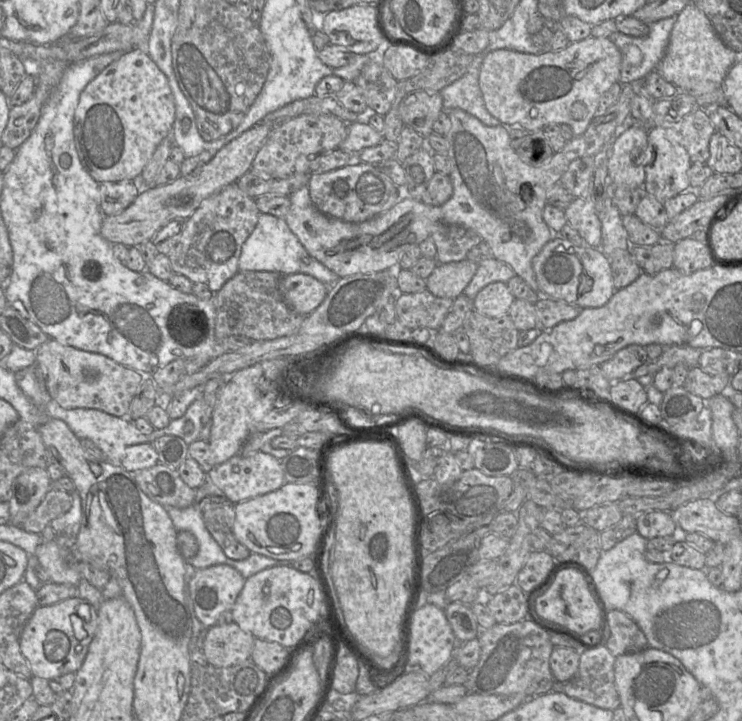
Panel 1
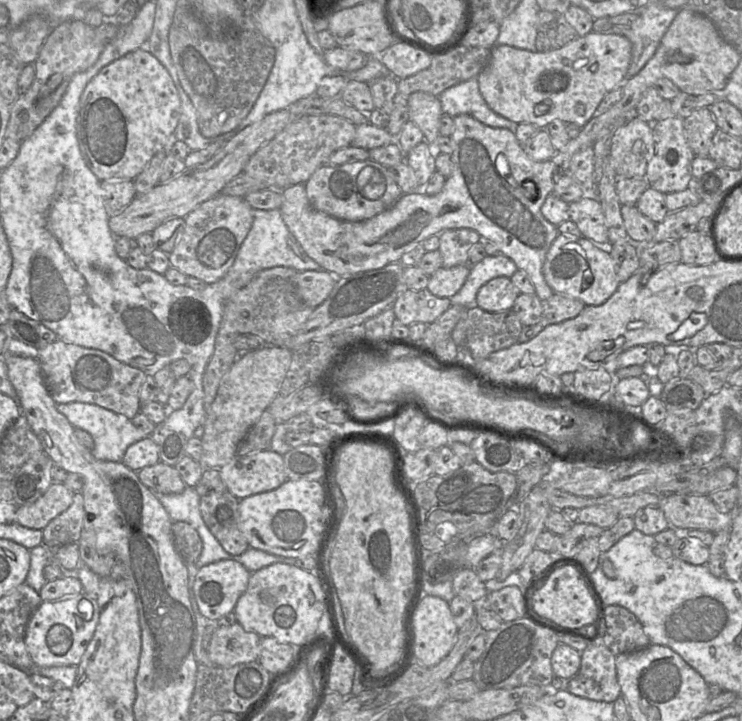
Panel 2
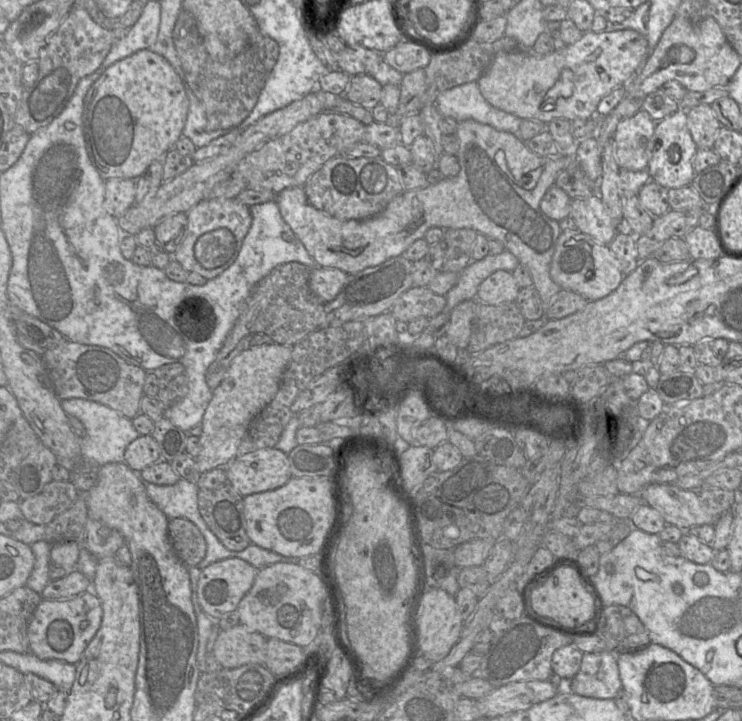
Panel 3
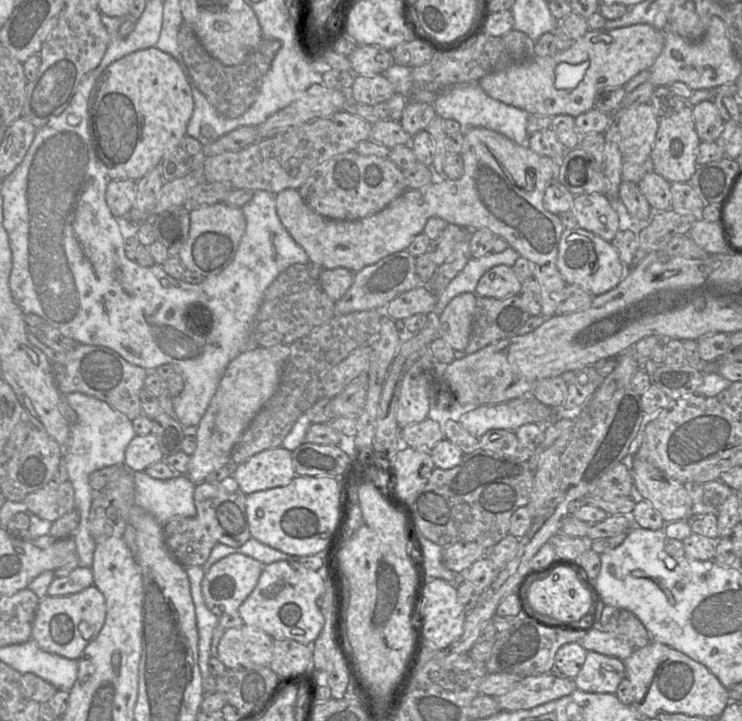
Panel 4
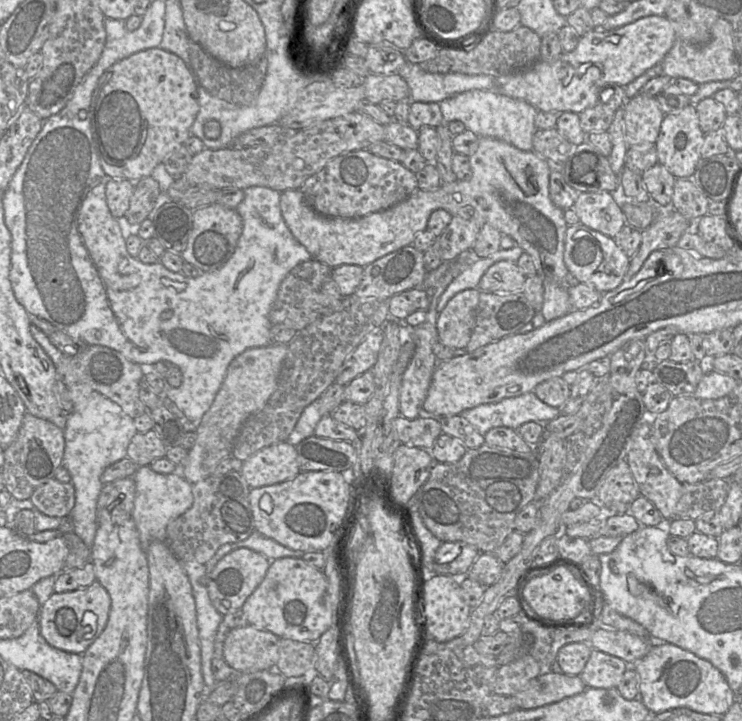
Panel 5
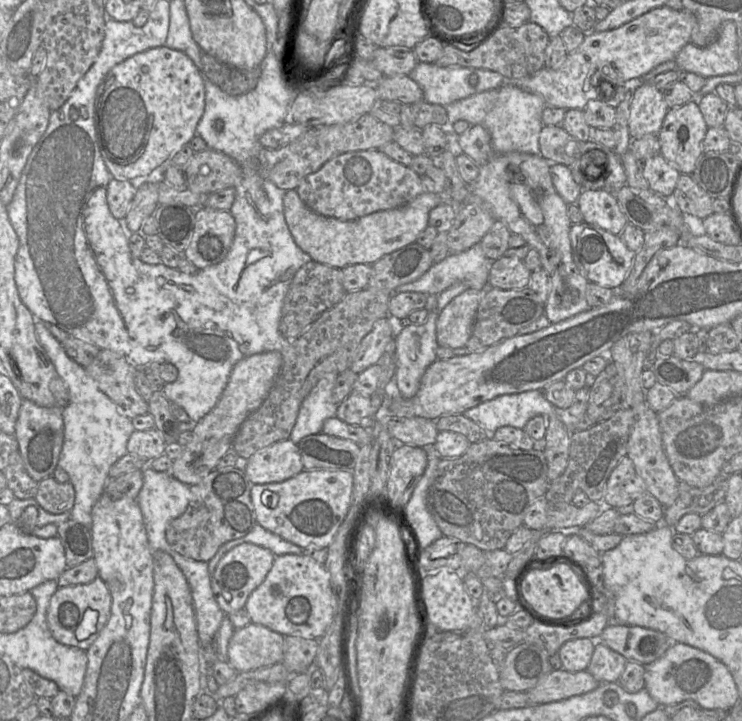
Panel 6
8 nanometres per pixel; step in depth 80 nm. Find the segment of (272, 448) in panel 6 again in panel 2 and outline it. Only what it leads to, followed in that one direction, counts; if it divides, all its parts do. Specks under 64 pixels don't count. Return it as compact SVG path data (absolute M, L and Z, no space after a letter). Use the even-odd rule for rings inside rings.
M270 449L245 456L236 455L219 471L226 489L238 499L274 490L288 479L285 473L283 456Z

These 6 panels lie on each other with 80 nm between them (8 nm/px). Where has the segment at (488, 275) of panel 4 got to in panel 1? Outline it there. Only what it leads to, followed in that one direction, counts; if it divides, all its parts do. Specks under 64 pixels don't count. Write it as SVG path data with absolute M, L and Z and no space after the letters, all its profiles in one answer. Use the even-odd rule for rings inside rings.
M492 282L481 289L473 300L474 310L496 318L508 314L515 297L504 282Z

